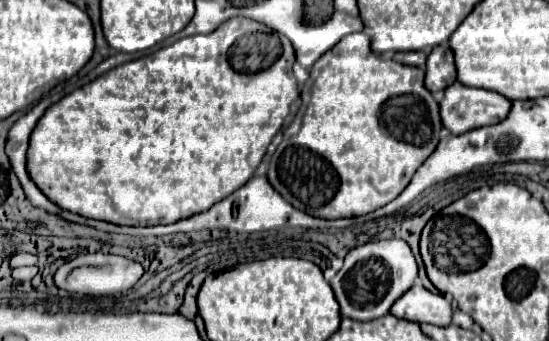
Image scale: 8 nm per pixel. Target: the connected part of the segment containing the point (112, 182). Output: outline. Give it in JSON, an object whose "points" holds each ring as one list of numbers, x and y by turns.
{"points":[[230,18,224,24,220,24,210,34,196,34,190,38,182,38,174,42,172,46,166,46,158,52,152,52,144,58,138,58,134,62,126,62,122,66,112,68,110,72,102,74,94,82,70,92,56,104,52,104,44,116,38,120,36,128,32,130,28,154,26,154,26,168,32,182,40,188,40,192,52,200,58,208,80,214,84,218,94,220,106,220,120,226,158,226,158,224,172,224,182,218,188,218,192,214,198,214,202,210,208,210,216,202,224,200,232,192,236,192,258,168,262,162,268,144,276,136,276,132,282,128,284,118,290,112,292,100,298,96,296,78,292,74,294,64,294,48,286,36,280,36,272,32,268,26,254,22,250,18]]}

